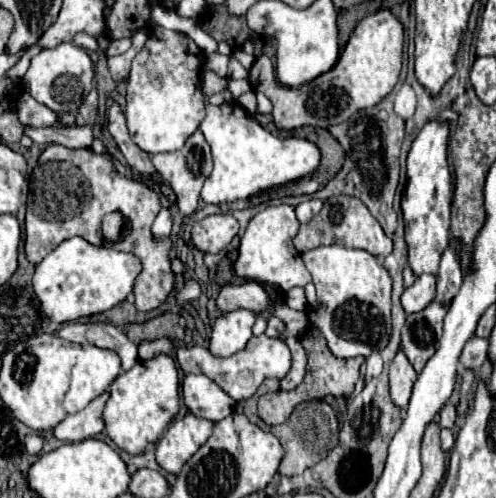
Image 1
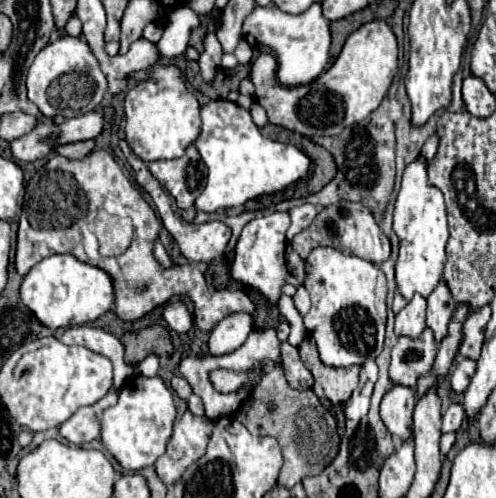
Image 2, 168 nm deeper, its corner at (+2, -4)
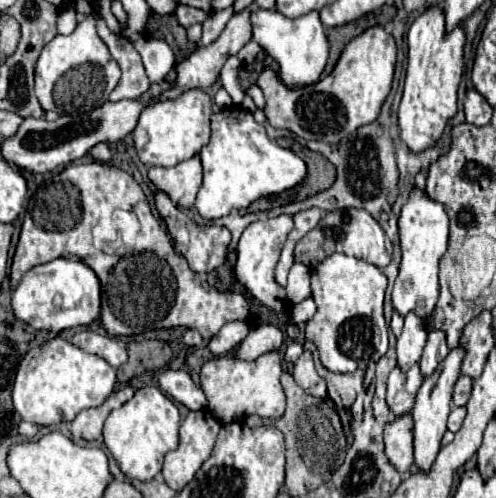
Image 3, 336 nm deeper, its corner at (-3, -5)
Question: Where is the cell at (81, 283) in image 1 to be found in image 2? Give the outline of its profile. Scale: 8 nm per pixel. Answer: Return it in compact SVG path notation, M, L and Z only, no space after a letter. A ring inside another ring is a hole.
M51 255L31 267L31 271L23 277L19 295L23 305L33 311L41 325L51 329L73 327L95 321L111 309L113 281L105 271L77 261L73 255Z

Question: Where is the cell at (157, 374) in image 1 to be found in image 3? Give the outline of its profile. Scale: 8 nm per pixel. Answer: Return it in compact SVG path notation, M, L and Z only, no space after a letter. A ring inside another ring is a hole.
M146 384L134 392L132 400L110 412L104 424L104 444L130 480L146 482L160 472L164 456L178 448L178 426L180 412L176 404L160 388Z

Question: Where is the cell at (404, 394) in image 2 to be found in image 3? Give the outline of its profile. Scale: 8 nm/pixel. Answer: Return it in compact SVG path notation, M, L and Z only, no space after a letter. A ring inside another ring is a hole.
M402 414L396 416L392 422L384 428L384 444L386 444L386 456L390 458L392 466L400 474L408 472L408 468L414 462L412 456L412 416Z

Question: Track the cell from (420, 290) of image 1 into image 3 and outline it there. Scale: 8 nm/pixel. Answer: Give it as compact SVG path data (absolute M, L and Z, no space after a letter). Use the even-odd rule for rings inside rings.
M414 312L406 314L404 328L396 346L398 366L402 366L402 370L408 370L414 362L420 360L426 344L426 334L428 334L428 320L420 318Z

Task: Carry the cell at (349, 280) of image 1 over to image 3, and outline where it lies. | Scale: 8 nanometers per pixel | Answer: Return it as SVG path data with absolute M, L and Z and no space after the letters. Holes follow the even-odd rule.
M332 254L324 258L312 270L312 298L318 306L312 320L306 322L304 336L306 340L314 342L320 352L320 362L332 372L356 372L358 368L366 368L370 360L378 362L388 350L388 326L384 320L384 290L386 290L386 276L374 264L364 260L346 256L346 254Z

